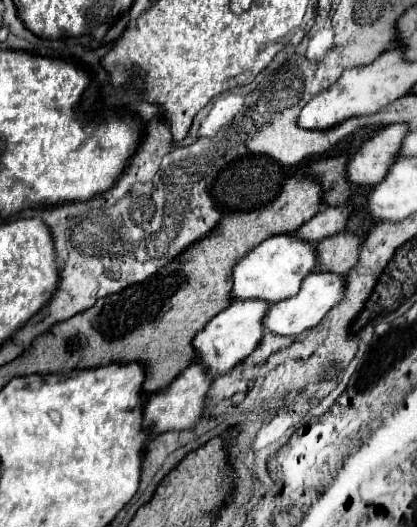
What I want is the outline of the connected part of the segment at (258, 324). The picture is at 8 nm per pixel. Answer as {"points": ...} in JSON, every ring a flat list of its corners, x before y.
{"points":[[261,299,235,301,231,307,221,311,221,315,211,319,203,331,197,333,193,345,199,353,199,361,203,361,207,365,207,371,211,375,217,377,217,375,231,371,237,363,241,363,245,357,249,357,253,353,253,349,263,339,263,319,265,319,269,307,271,307,271,303,261,301]]}

